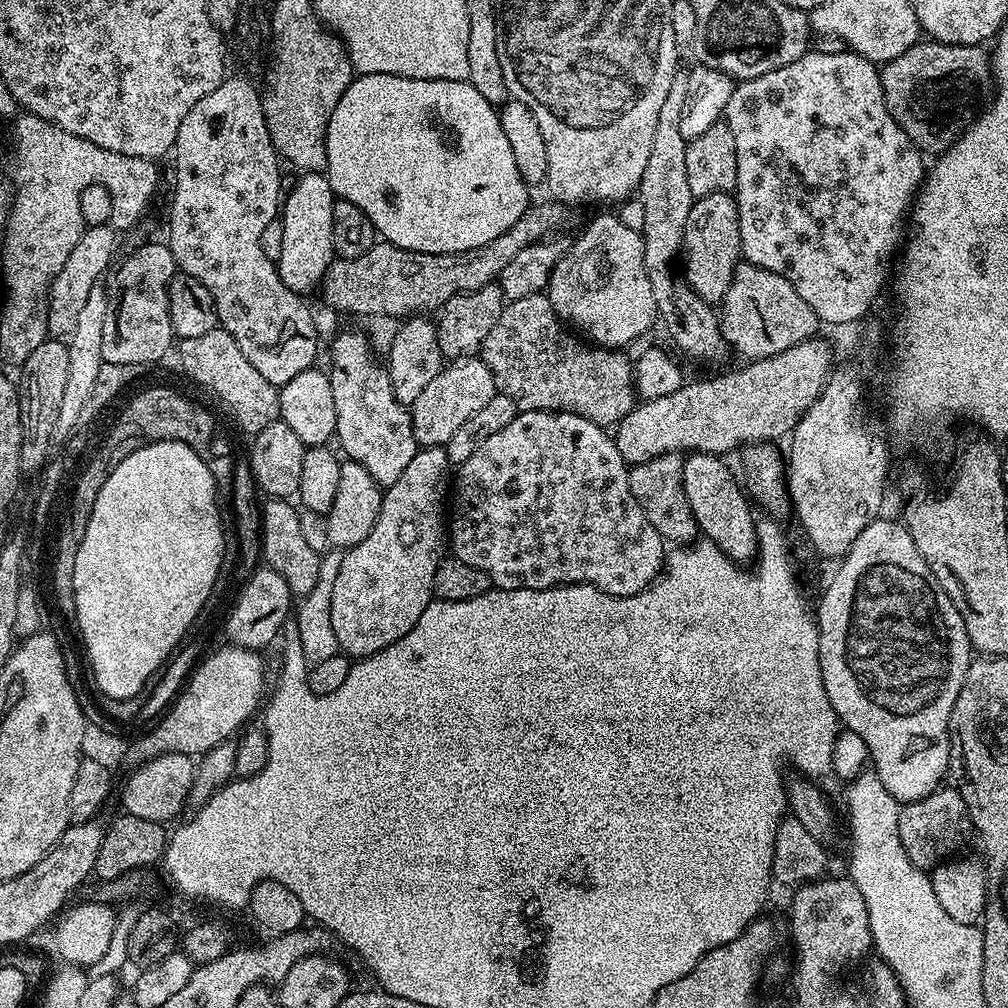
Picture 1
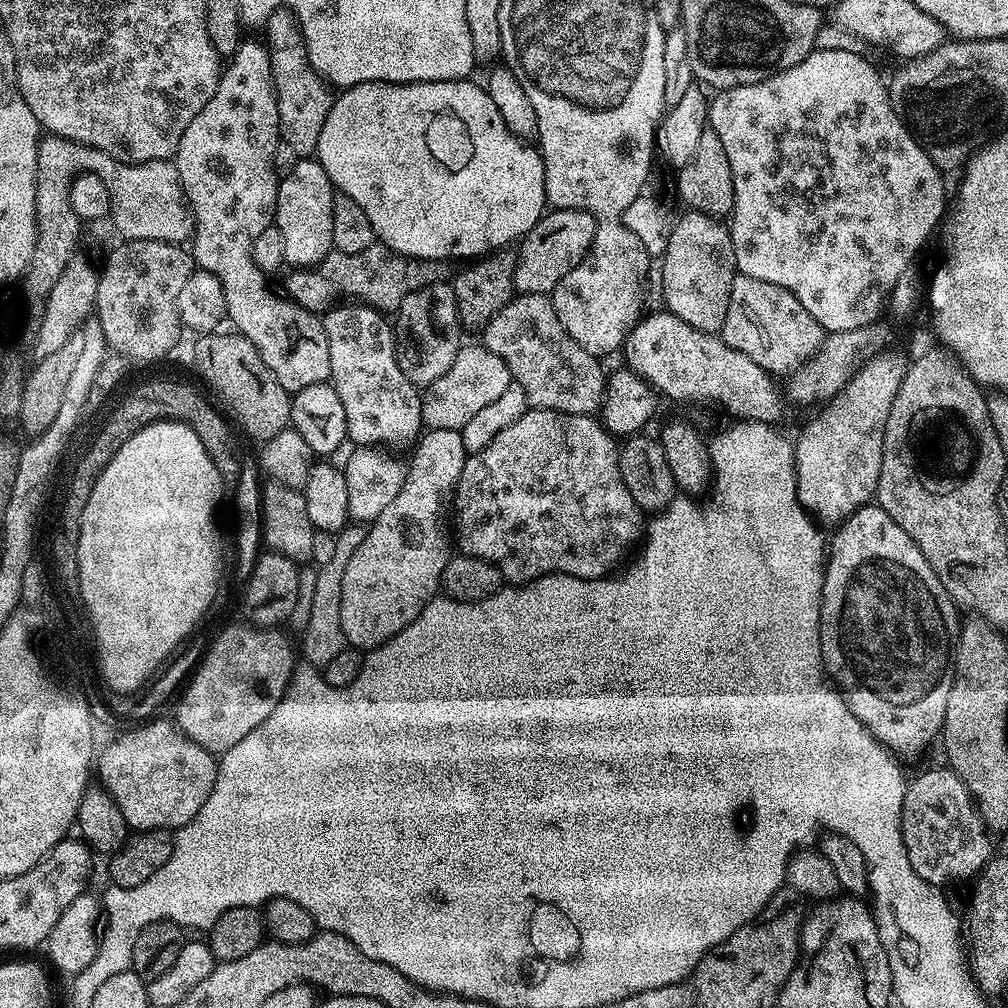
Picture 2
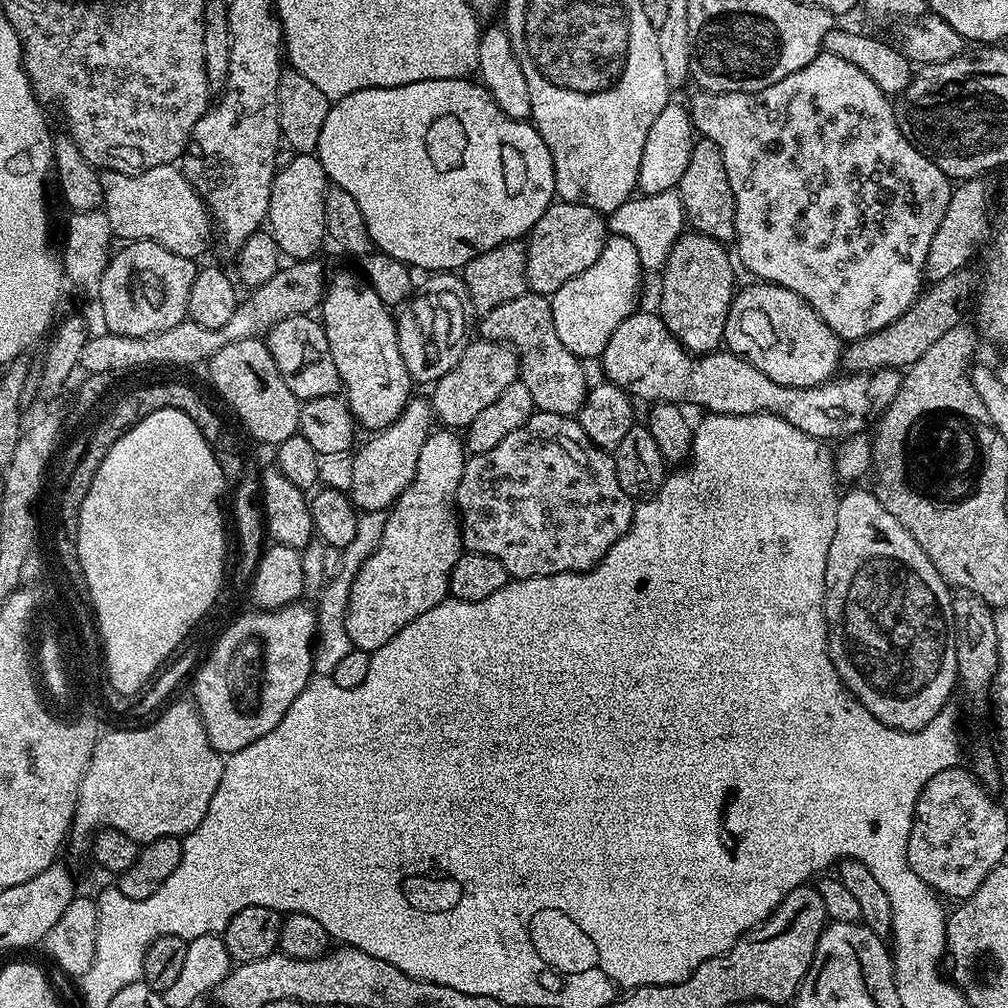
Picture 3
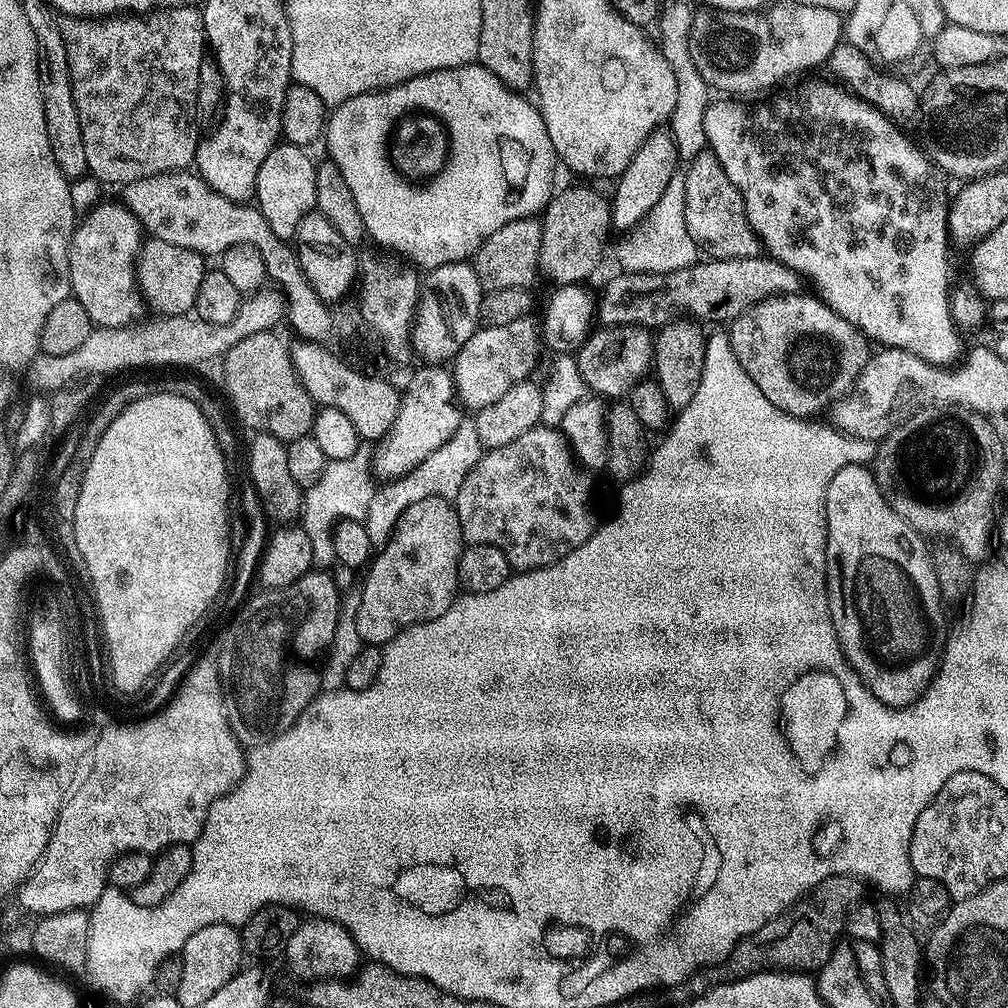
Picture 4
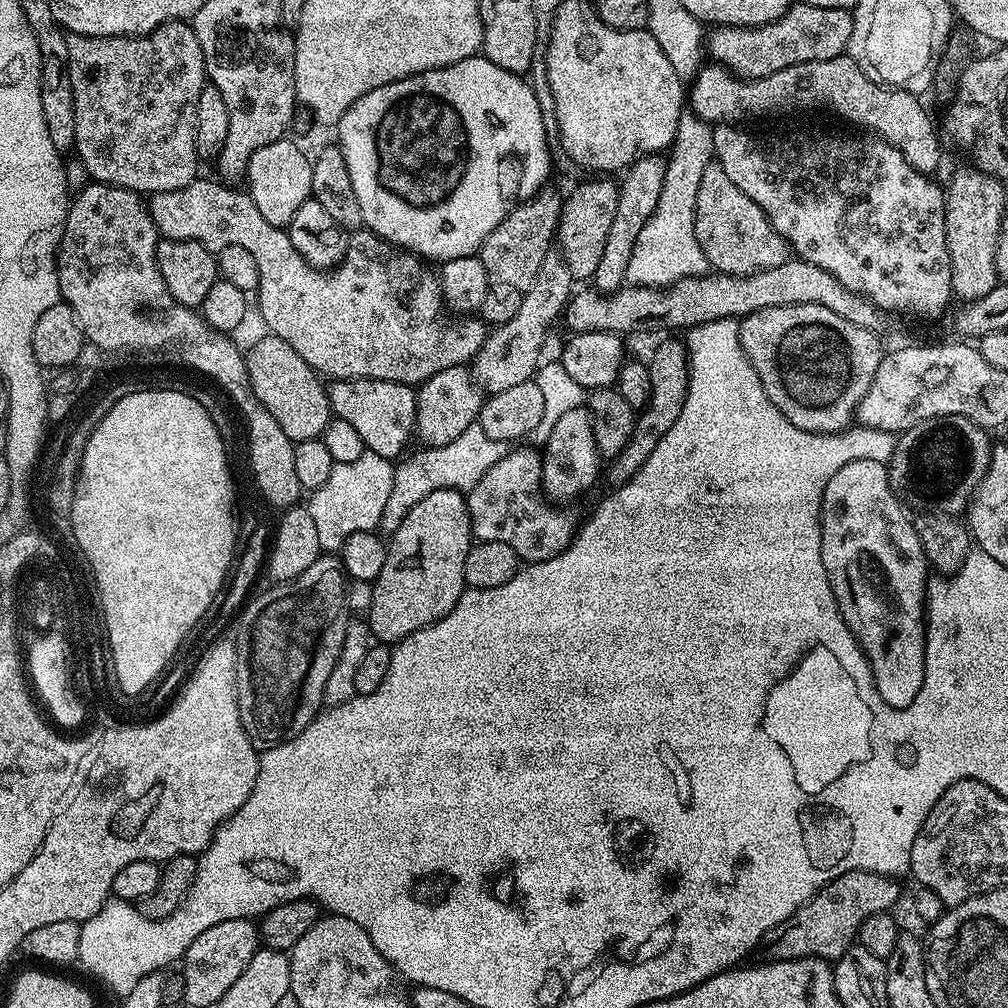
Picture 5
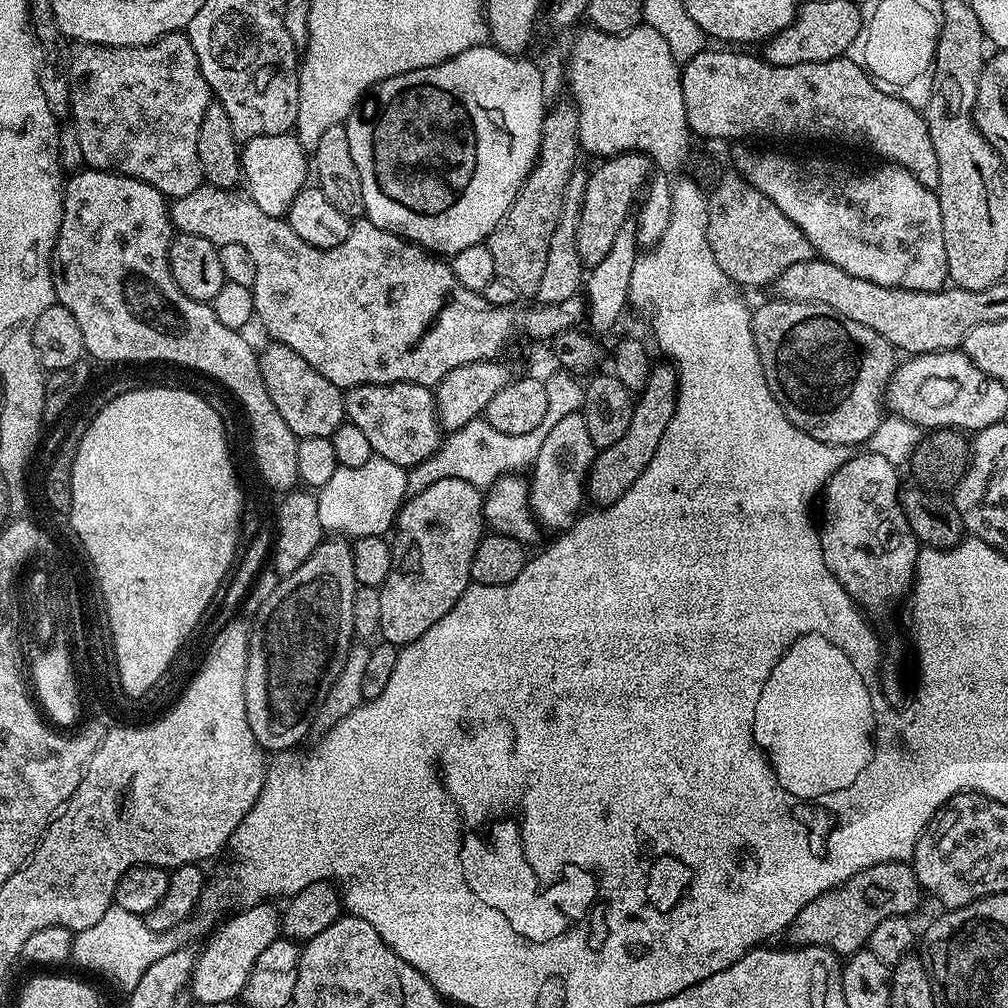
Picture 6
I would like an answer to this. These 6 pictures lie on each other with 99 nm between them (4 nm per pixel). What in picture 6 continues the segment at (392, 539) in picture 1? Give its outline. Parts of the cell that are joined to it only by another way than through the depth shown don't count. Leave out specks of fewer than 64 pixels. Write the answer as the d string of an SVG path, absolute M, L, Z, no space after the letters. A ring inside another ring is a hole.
M442 478L405 499L395 520L396 540L391 541L392 569L379 589L380 636L387 643L403 646L414 642L414 638L422 638L422 634L426 634L426 630L430 630L430 626L434 626L434 622L442 618L442 614L450 614L454 602L458 602L458 598L462 598L462 594L468 589L472 578L470 562L485 532L484 498L481 489L470 486L470 482L462 478Z

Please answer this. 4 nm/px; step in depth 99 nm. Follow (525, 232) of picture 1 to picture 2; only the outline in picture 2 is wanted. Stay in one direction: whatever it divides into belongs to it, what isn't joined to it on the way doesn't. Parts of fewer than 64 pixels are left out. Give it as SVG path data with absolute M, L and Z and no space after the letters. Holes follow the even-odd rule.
M374 242L358 254L331 251L315 268L289 271L283 291L289 300L300 304L308 312L323 314L341 302L359 302L377 312L392 314L400 307L400 299L414 290L441 283L445 265L439 260L419 260L403 256L379 242Z

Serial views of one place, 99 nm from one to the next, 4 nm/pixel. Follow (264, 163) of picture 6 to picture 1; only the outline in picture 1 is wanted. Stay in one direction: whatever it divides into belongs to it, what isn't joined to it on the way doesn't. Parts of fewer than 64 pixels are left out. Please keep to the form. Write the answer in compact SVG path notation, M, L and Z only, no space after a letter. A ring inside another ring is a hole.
M305 172L299 178L301 180L289 192L287 189L282 200L282 211L278 216L282 222L282 254L278 261L278 271L280 281L291 292L307 294L307 292L315 293L319 289L334 259L334 253L328 249L328 243L332 240L334 222L334 193L324 172Z

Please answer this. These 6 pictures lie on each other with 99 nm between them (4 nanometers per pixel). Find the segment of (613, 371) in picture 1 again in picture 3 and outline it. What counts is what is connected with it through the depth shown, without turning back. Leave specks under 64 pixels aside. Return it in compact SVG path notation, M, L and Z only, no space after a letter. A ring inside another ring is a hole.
M531 290L523 292L510 302L494 306L494 310L479 317L479 335L486 340L507 342L514 349L520 362L519 380L530 389L536 408L541 412L563 412L579 409L585 395L584 368L581 357L570 354L566 346L558 342L554 334L552 302L547 296L540 296ZM556 352L556 356L554 355ZM576 395L576 396L572 396Z

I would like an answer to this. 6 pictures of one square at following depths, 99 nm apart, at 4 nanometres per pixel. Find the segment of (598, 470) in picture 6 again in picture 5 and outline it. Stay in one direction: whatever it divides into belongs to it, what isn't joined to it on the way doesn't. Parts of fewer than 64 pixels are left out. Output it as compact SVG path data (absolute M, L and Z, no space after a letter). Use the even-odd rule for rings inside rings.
M664 340L656 348L652 360L647 361L648 373L650 374L650 390L648 403L636 417L636 425L631 434L628 435L626 446L617 454L611 457L609 466L606 468L606 476L613 480L613 485L627 484L634 474L650 458L654 446L662 442L662 434L674 426L678 414L682 414L682 402L686 402L688 393L688 349L683 343L676 340Z

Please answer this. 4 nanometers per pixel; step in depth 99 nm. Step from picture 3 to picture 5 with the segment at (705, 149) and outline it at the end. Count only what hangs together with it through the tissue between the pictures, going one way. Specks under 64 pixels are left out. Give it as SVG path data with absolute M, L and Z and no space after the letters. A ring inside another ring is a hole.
M715 162L702 170L702 178L698 182L694 230L698 246L702 246L702 254L706 254L708 259L709 269L725 272L728 276L749 276L770 270L774 266L782 266L782 262L790 258L790 245L778 230L774 230L758 202L754 202L754 198L746 198L746 194L730 182L726 170Z

